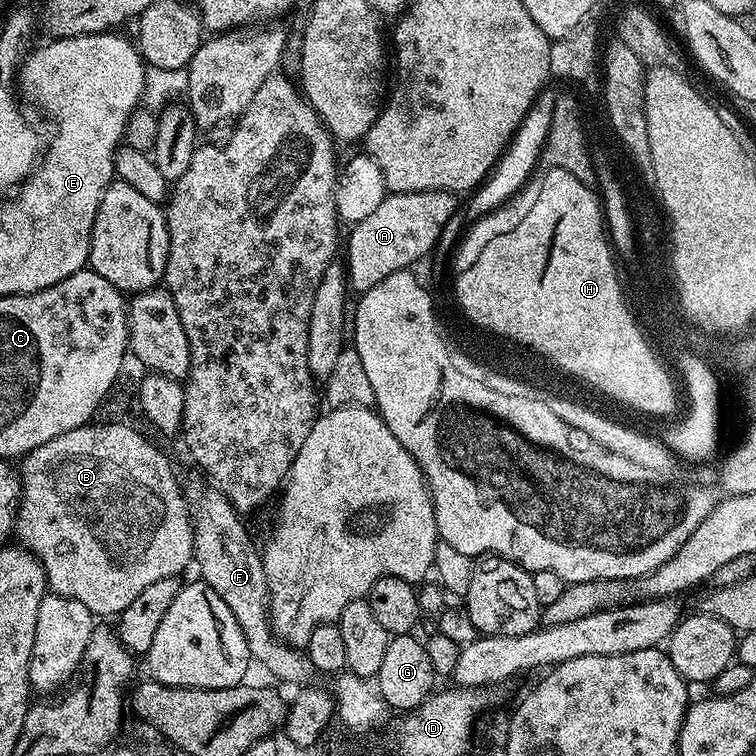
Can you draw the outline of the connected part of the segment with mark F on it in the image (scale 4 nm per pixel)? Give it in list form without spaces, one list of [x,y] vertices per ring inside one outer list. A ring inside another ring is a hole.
[[[218,490],[204,492],[190,504],[192,537],[194,538],[195,567],[200,567],[199,579],[210,585],[214,594],[230,606],[230,614],[238,622],[246,638],[249,657],[256,660],[272,676],[285,680],[288,684],[304,686],[314,676],[314,669],[307,655],[301,649],[291,648],[285,640],[278,640],[272,631],[268,618],[268,583],[261,553],[252,545],[248,532],[244,529],[241,513]]]

